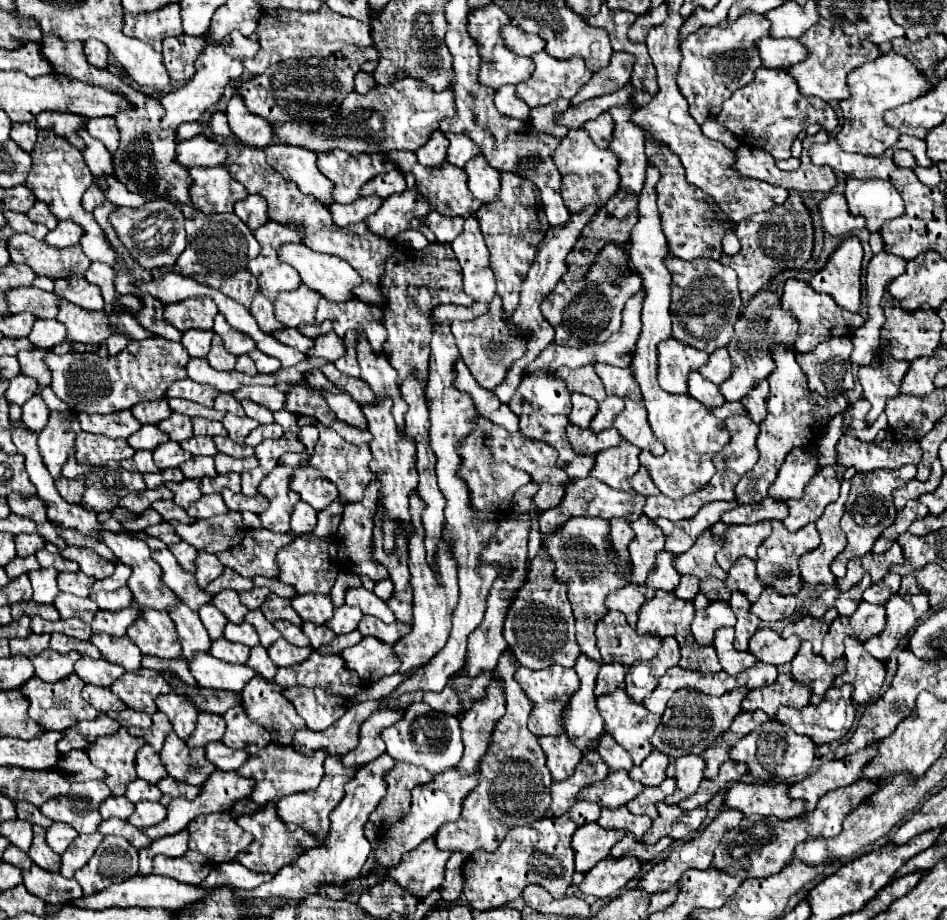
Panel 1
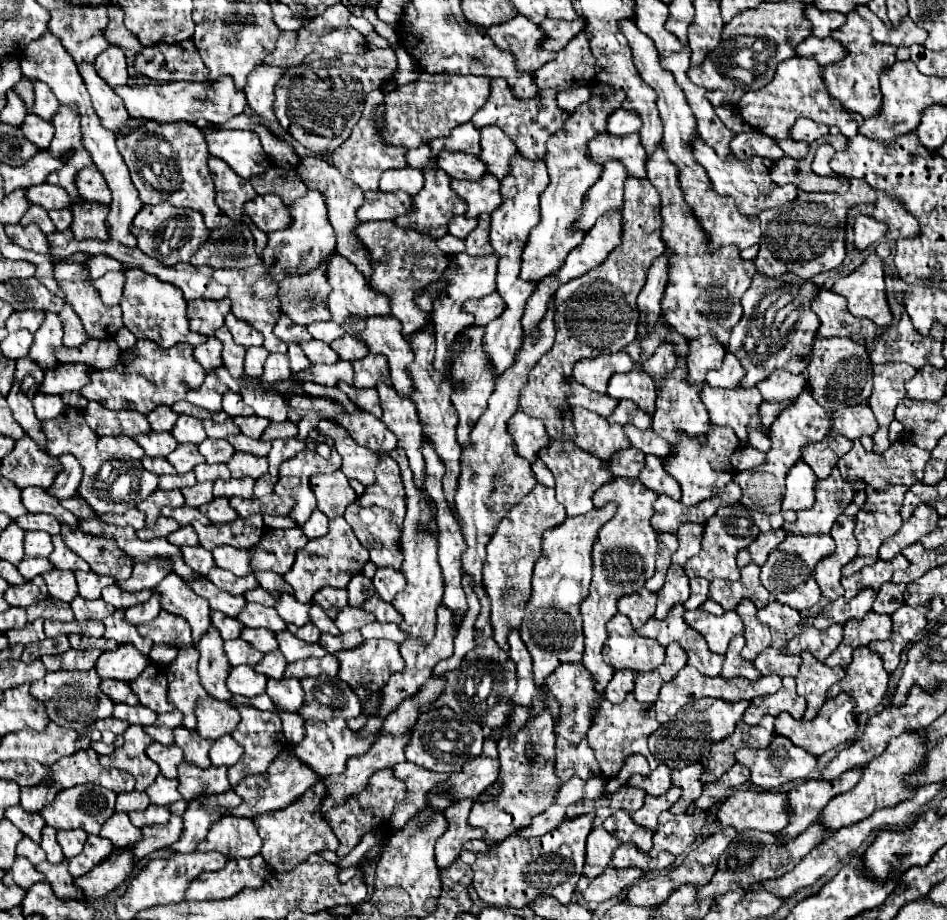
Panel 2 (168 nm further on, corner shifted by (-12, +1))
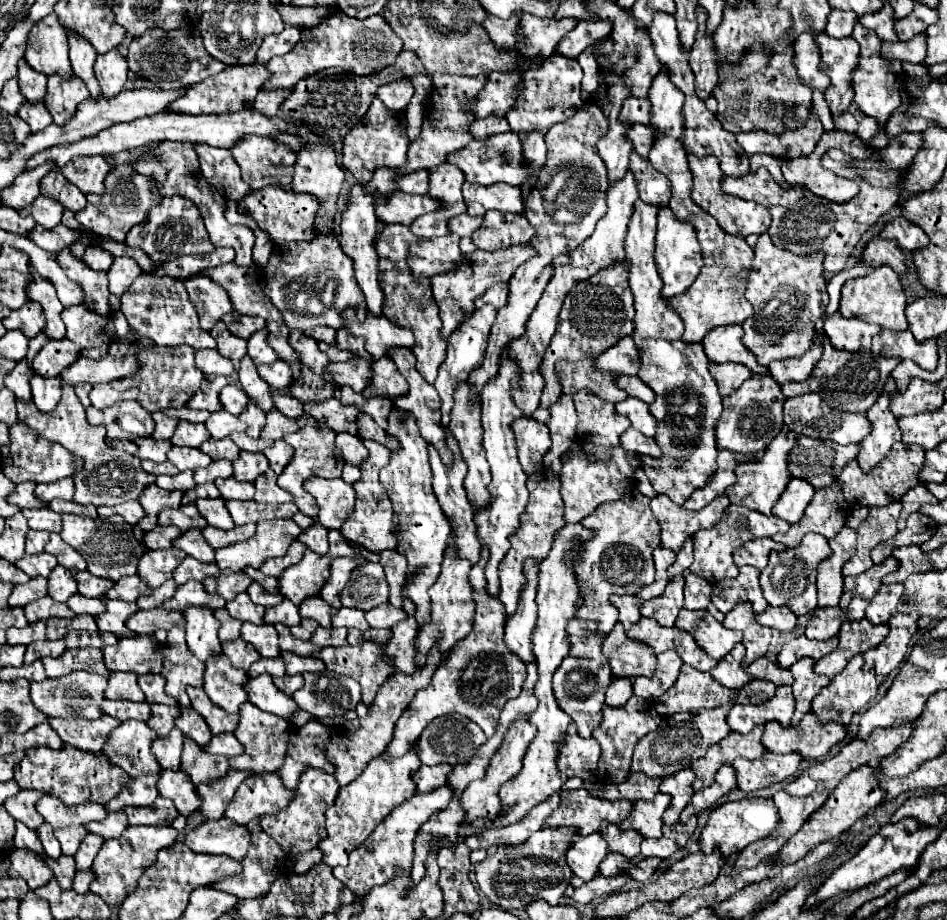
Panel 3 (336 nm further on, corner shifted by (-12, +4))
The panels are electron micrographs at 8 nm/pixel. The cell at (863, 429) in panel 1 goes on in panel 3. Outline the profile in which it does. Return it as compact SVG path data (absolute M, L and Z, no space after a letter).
M815 392L799 394L799 396L785 400L785 424L789 430L793 430L797 434L813 436L819 440L833 440L837 444L859 444L871 430L867 416L833 410L821 400L821 396L815 396Z

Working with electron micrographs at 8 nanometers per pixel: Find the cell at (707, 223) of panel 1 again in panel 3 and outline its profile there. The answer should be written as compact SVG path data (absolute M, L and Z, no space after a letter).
M689 156L689 168L693 172L693 200L703 208L707 210L717 222L719 226L733 234L733 236L743 236L747 238L749 234L763 234L769 230L769 224L771 224L771 212L769 208L757 204L757 202L747 202L747 200L741 200L741 198L735 198L735 196L729 196L721 190L721 178L723 178L723 172L717 164L717 158L715 156L705 156L705 158L697 158L697 156Z

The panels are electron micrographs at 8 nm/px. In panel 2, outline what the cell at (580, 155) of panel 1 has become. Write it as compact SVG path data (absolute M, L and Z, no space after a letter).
M631 133L625 137L613 135L597 135L597 139L589 141L589 159L595 163L607 163L609 159L617 159L629 171L629 177L645 177L645 149L641 147L639 135Z

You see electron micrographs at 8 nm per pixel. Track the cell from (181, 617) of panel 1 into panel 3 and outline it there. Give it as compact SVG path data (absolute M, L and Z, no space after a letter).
M225 654L207 662L205 676L203 676L203 690L207 696L227 712L237 714L239 706L247 702L245 696L245 680L247 672L233 668Z

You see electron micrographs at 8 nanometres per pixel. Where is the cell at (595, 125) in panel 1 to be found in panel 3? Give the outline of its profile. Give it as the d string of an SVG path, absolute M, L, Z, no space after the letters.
M629 96L621 108L621 120L629 120L633 124L649 124L649 98L641 100L637 96Z

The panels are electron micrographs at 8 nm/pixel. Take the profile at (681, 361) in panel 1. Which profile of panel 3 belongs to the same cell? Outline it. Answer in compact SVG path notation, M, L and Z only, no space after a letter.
M727 324L711 330L703 340L703 348L709 362L715 364L739 362L745 364L753 374L769 376L769 370L761 368L761 364L757 364L757 358L753 358L753 352L749 352L745 344L741 344L741 336L743 336L741 324Z

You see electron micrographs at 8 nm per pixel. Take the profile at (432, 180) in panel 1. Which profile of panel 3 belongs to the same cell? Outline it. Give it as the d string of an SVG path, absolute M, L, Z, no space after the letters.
M463 184L463 198L467 204L469 216L483 216L487 210L499 212L515 212L523 214L525 204L521 190L509 184L493 184L489 188L481 188L477 184Z

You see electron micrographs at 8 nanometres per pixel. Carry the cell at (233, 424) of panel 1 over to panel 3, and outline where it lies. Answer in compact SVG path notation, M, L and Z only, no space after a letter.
M249 400L245 412L241 412L239 418L247 424L247 436L259 438L263 426L265 426L265 412L261 412L261 408L257 408L257 404L253 404L253 400Z

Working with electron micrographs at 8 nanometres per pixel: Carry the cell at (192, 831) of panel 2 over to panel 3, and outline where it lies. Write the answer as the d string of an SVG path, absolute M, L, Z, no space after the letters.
M229 768L221 780L213 780L209 784L199 784L197 792L203 800L201 812L205 814L205 818L209 818L209 820L223 818L225 808L233 800L239 784L251 774L253 772L239 772L237 768Z

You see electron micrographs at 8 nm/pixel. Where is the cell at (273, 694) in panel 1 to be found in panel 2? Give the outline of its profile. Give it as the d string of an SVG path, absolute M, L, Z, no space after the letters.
M269 679L265 693L271 697L279 713L299 713L303 703L303 689L299 679Z

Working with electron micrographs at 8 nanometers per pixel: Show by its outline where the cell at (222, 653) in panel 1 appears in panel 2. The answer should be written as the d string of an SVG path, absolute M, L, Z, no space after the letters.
M243 639L225 641L225 655L227 655L227 659L229 659L229 663L233 667L235 665L243 665L243 663L255 667L261 661L261 657L263 657L261 651L249 647L249 643L245 643Z

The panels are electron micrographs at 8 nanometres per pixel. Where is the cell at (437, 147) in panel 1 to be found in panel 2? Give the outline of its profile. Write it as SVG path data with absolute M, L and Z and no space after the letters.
M441 151L437 163L447 175L455 179L467 179L467 181L475 181L487 171L485 165L475 155L461 153L461 151Z

